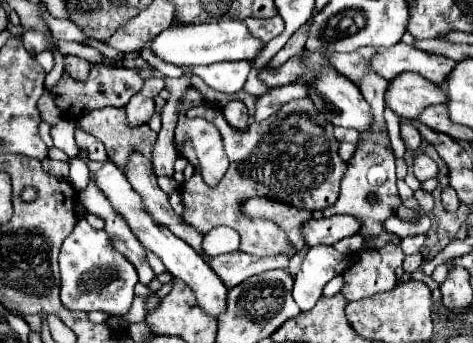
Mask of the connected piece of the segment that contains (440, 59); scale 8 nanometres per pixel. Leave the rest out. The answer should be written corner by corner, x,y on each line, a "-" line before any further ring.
403,42
391,48
379,48
377,54
371,58
371,66
385,80
395,78
403,72
415,72
435,84
443,84
447,80
447,74
451,74
451,70
455,68
455,64
457,62
447,56
427,54

